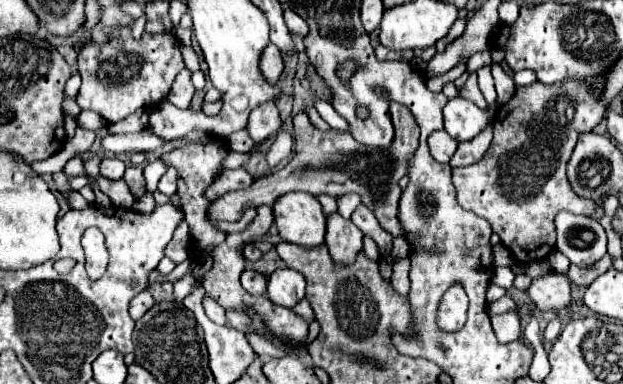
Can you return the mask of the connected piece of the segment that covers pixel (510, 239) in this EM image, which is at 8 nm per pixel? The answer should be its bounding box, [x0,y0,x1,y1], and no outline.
[452,80,606,264]

